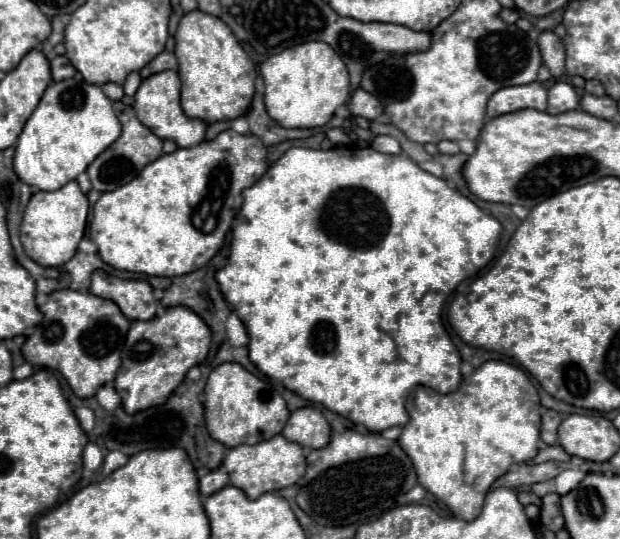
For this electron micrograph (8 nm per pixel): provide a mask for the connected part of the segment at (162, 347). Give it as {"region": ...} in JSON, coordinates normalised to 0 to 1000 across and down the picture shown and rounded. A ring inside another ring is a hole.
{"region":[[[274,570],[242,596],[213,596],[197,647],[197,681],[184,707],[200,763],[216,770],[268,748],[277,725],[297,707],[303,685],[332,666],[335,647],[339,610],[310,573]]]}

